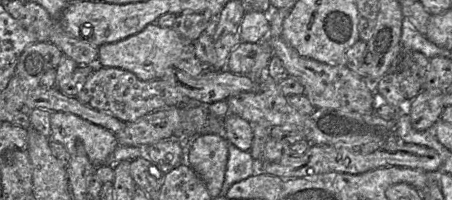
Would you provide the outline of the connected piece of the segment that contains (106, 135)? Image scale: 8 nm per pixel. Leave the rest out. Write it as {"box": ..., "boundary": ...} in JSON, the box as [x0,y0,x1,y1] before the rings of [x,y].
{"box":[50,112,117,168],"boundary":[[[64,112],[51,113],[50,140],[62,144],[71,156],[86,155],[97,168],[117,148],[116,135],[81,117]]]}

